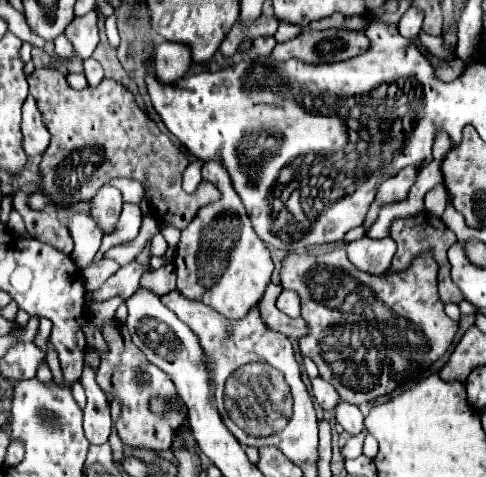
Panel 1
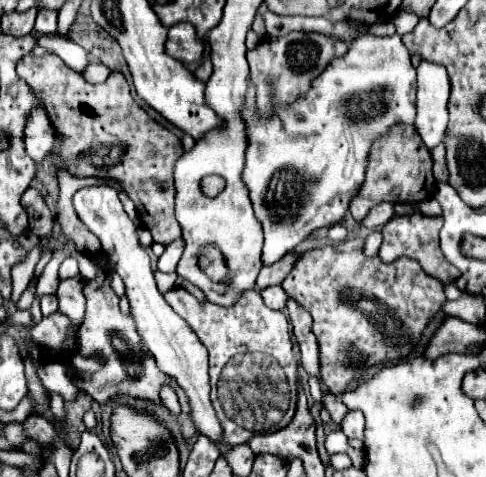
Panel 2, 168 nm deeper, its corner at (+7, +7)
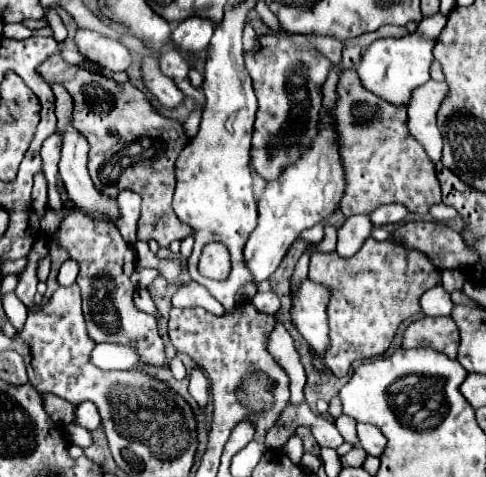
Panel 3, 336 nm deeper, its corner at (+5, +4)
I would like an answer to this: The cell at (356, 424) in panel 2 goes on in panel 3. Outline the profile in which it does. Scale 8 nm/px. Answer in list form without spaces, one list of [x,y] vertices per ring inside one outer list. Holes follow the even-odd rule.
[[[358,424],[356,430],[360,446],[366,450],[366,454],[380,456],[382,448],[386,446],[386,438],[382,436],[382,432],[378,432],[378,428],[374,428],[372,424]]]

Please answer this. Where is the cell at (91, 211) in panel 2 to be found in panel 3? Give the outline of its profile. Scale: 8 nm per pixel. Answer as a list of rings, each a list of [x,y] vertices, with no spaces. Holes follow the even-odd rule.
[[[68,126],[64,140],[62,140],[62,158],[60,158],[60,178],[66,186],[66,192],[70,196],[70,202],[78,208],[82,208],[84,212],[90,212],[94,218],[104,218],[108,224],[116,224],[120,220],[120,208],[118,202],[106,194],[102,194],[94,182],[90,180],[88,168],[86,168],[86,154],[88,154],[88,144],[86,140],[72,128]]]

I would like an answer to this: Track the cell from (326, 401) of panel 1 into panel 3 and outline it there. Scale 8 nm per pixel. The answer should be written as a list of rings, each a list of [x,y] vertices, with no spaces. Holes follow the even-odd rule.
[[[338,416],[336,420],[334,420],[334,424],[336,424],[336,428],[340,430],[340,434],[344,436],[344,440],[346,442],[352,442],[352,444],[358,444],[358,438],[356,438],[356,422],[350,418],[350,416]]]

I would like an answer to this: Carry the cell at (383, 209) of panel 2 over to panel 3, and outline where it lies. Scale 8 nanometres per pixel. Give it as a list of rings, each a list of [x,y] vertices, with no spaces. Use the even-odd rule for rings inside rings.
[[[350,216],[346,218],[344,226],[338,228],[338,244],[336,250],[340,256],[348,258],[354,256],[360,248],[360,244],[364,244],[366,238],[370,238],[372,234],[372,220],[370,216]]]

